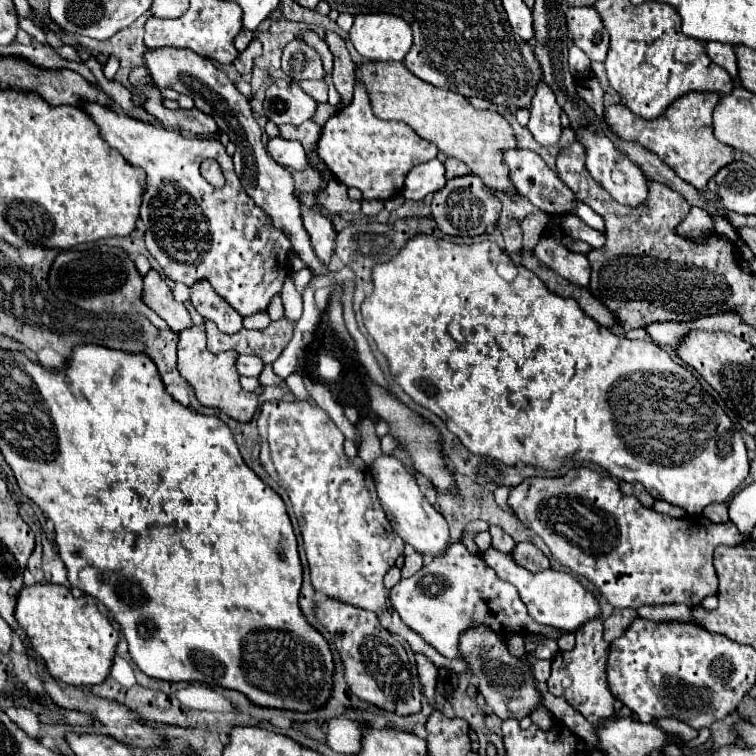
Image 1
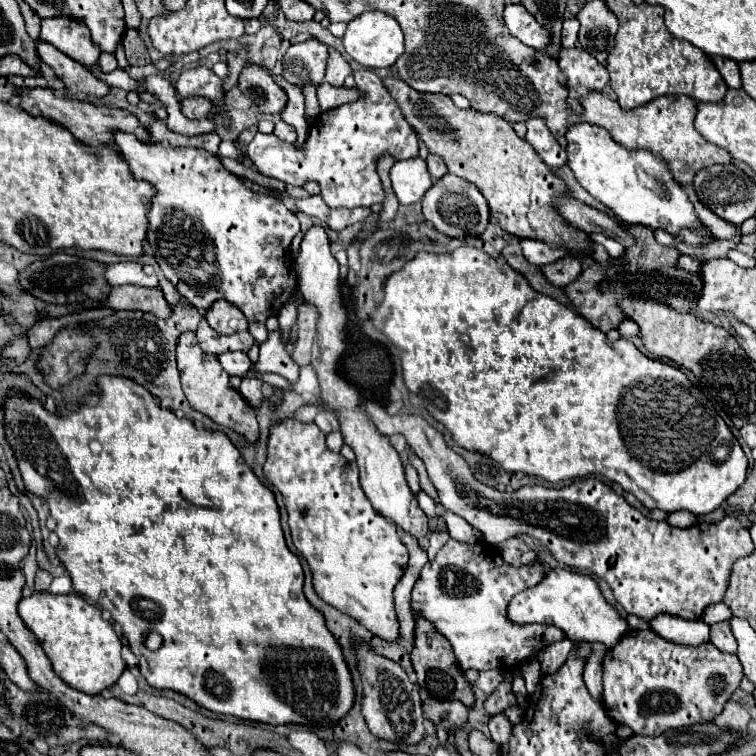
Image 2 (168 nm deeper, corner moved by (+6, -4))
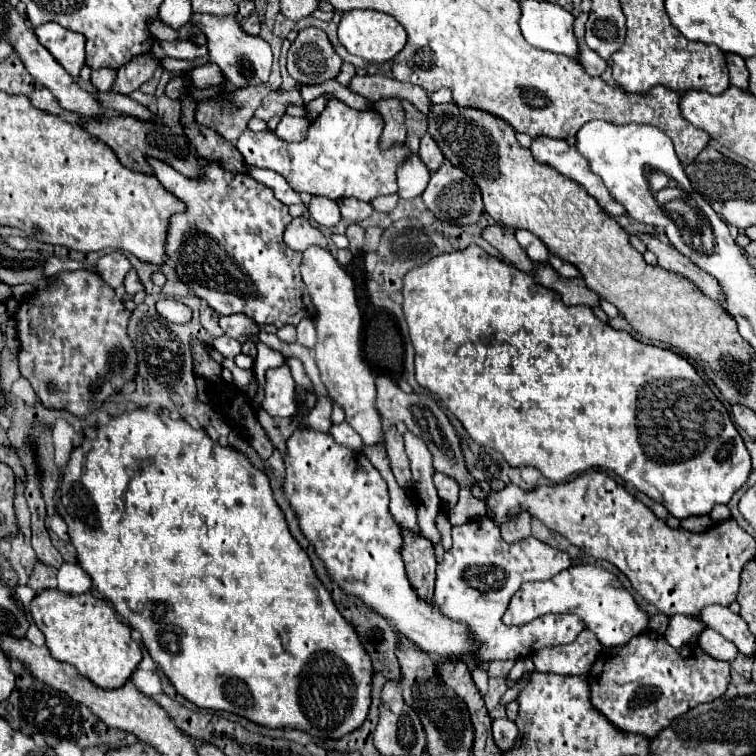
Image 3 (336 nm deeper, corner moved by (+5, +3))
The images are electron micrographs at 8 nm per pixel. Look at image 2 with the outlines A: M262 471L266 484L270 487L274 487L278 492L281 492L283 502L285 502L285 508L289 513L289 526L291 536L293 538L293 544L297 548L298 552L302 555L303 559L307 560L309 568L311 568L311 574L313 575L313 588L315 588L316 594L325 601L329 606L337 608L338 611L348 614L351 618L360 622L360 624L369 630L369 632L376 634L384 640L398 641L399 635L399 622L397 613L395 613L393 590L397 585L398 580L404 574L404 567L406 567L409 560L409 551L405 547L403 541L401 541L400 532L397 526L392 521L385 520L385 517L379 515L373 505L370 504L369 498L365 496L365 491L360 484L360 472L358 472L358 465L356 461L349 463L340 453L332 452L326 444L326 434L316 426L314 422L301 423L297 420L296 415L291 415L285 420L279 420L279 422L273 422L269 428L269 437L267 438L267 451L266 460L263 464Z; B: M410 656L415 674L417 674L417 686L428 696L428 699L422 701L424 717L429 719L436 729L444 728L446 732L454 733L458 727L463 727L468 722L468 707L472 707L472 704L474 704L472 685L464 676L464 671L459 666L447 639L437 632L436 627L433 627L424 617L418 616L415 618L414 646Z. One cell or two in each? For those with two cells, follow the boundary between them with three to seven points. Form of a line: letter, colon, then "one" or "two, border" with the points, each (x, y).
A: one
B: two, border (428, 699), (457, 700), (467, 707)

